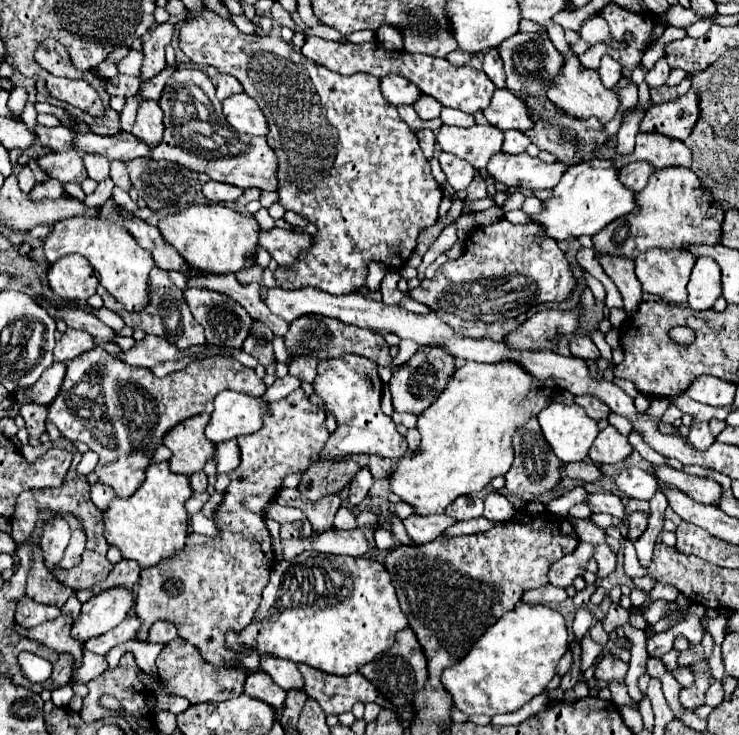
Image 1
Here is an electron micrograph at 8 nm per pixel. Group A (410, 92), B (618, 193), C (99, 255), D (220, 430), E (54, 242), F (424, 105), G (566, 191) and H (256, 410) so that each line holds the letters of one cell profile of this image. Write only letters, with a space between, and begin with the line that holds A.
A
B G
C E
D H
F

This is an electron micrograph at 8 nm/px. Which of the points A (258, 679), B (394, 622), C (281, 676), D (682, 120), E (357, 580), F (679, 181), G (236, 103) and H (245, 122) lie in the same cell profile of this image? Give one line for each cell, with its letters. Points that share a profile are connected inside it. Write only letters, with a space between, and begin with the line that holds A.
A
B E
C
D
F
G H

